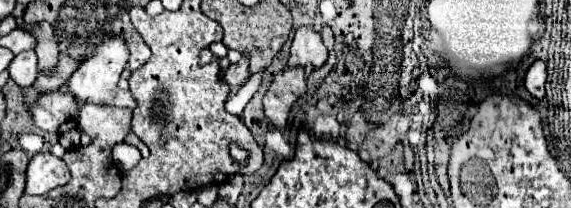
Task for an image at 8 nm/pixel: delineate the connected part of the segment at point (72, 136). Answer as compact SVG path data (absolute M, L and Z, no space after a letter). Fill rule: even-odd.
M75 128L61 134L59 142L66 150L72 149L72 147L78 147L80 145L80 130Z

